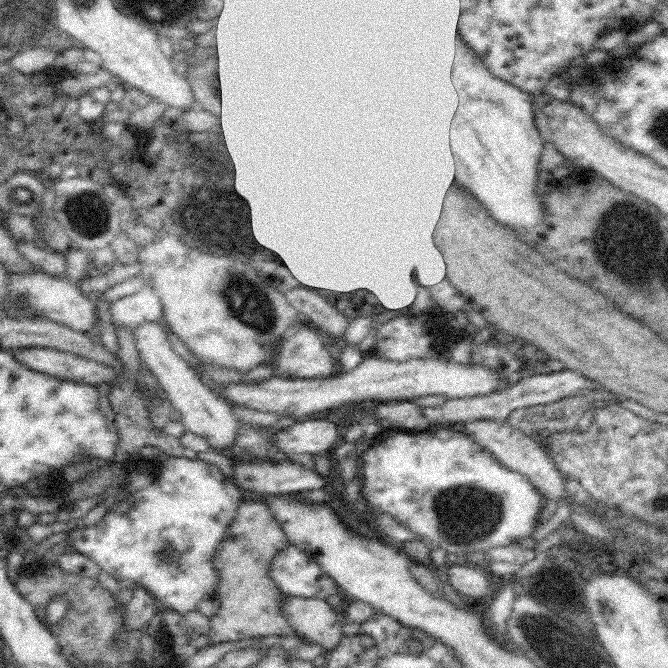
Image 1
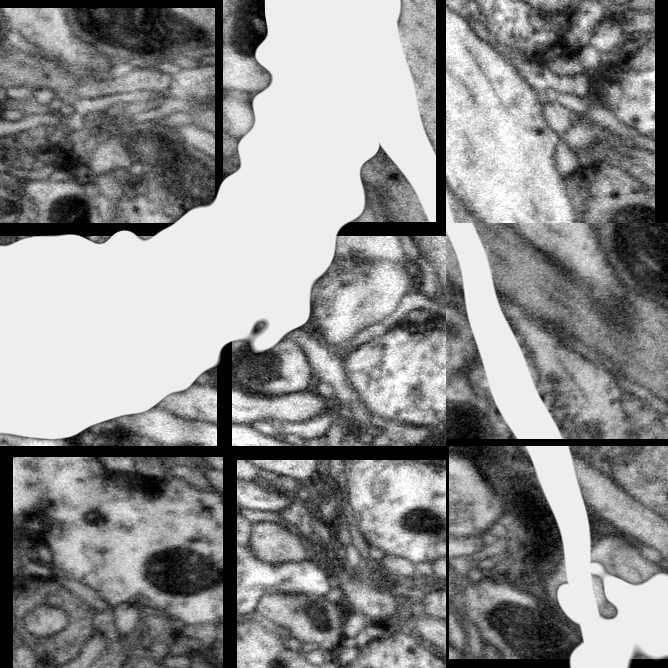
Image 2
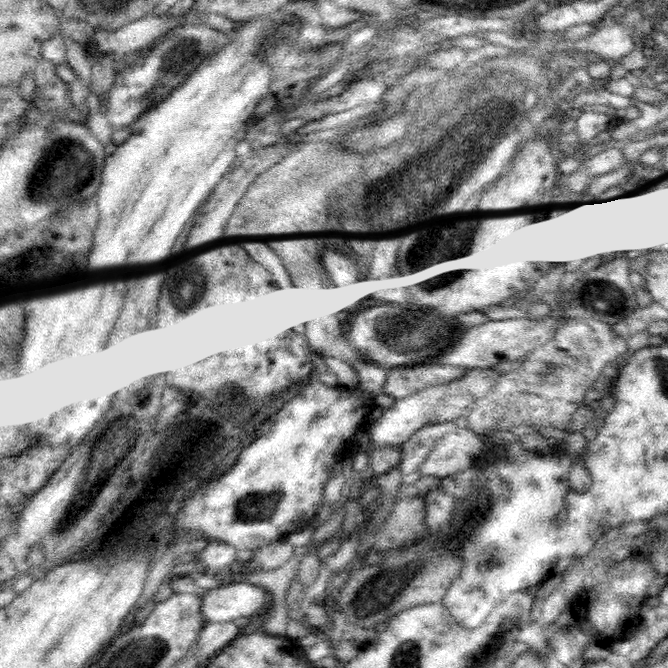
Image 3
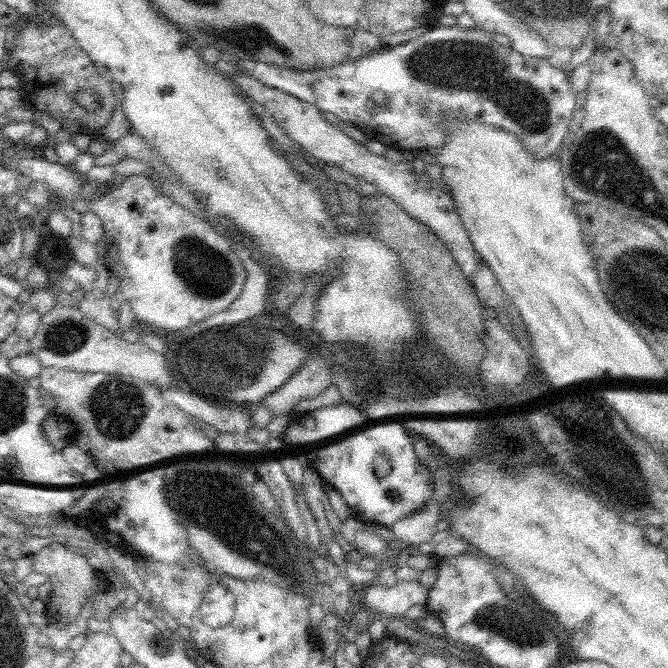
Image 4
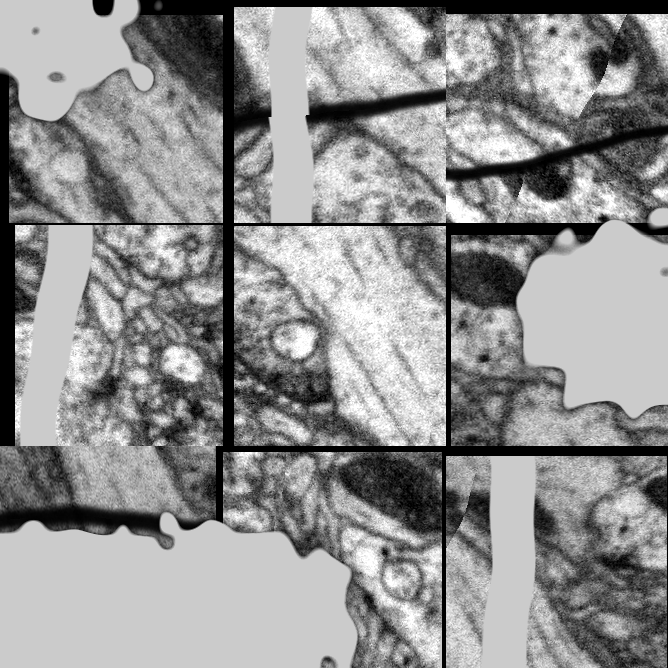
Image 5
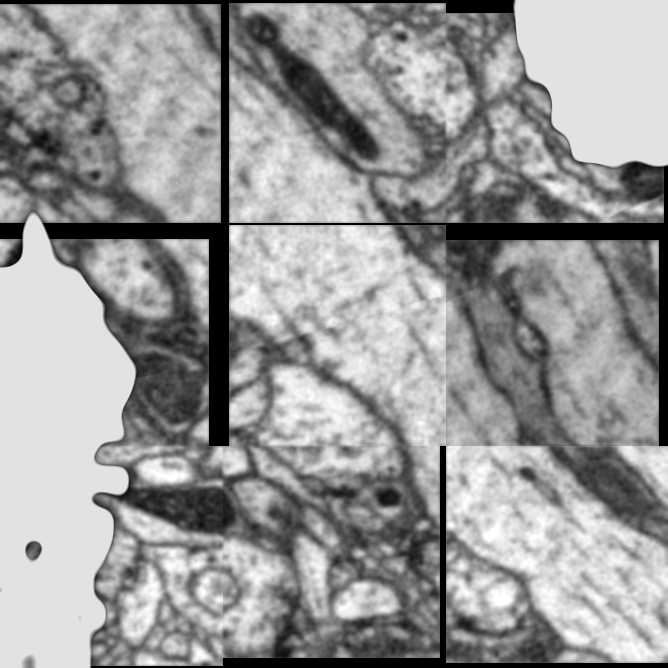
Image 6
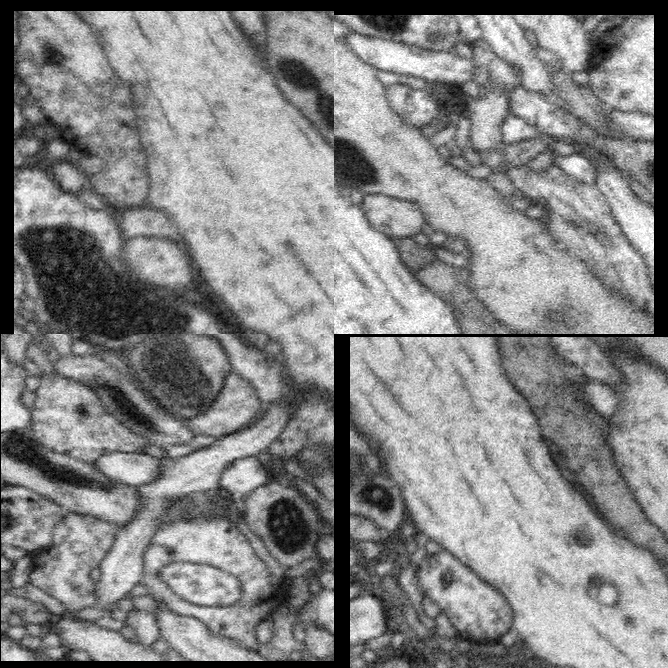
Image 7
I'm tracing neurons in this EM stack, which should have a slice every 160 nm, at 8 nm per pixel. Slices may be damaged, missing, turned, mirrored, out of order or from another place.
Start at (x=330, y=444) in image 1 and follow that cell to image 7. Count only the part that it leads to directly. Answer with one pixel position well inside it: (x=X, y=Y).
(x=244, y=476)

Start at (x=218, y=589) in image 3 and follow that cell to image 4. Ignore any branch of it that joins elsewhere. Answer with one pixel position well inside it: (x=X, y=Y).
(x=380, y=604)

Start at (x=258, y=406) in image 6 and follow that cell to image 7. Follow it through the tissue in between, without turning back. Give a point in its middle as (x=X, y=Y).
(x=239, y=403)

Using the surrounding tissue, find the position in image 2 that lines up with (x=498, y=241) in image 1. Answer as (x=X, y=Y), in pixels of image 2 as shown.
(x=515, y=229)

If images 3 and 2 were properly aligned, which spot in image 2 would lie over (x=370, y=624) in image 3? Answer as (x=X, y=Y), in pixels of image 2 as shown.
(x=308, y=630)

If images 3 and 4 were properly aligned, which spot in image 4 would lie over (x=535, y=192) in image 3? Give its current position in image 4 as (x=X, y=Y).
(x=126, y=221)

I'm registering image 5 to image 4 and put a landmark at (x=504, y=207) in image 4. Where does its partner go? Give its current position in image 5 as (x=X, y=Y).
(x=536, y=433)

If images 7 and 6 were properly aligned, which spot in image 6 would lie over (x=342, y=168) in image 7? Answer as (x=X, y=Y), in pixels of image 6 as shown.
(x=360, y=150)

